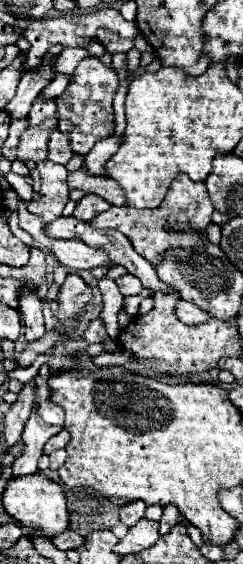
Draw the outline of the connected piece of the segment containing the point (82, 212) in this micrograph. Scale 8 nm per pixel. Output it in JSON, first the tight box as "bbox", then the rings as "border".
{"bbox":[74,195,110,219],"border":[[[86,195],[82,201],[78,201],[78,205],[76,205],[76,211],[74,211],[74,215],[78,217],[78,219],[82,219],[82,217],[96,217],[100,211],[104,211],[104,209],[108,209],[110,205],[108,205],[108,201],[104,201],[102,197],[96,197],[96,195]]]}

